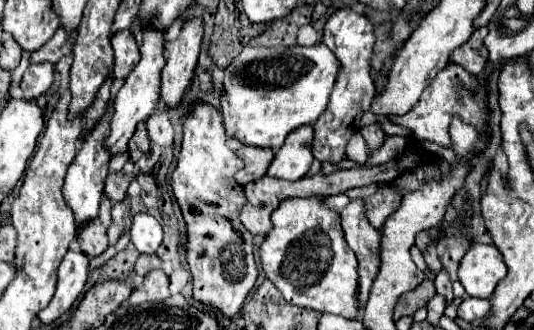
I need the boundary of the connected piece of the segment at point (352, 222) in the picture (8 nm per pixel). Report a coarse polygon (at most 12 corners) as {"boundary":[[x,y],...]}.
{"boundary":[[362,199],[342,213],[346,241],[358,259],[358,303],[368,301],[380,271],[380,231]]}

